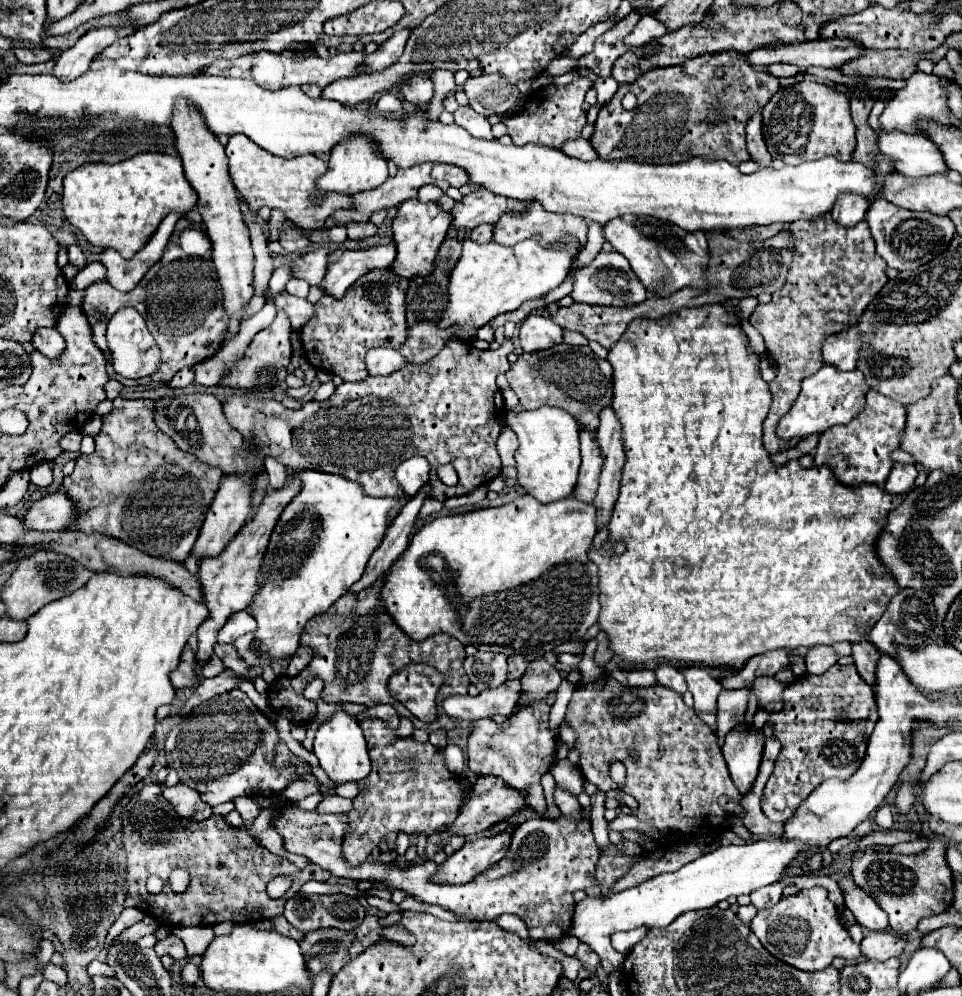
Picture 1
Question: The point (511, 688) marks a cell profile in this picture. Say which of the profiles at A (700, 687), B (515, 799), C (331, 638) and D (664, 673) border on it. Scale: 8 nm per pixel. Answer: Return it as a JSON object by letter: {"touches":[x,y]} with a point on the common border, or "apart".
{"A":"apart","B":"apart","C":{"touches":[455,694]},"D":"apart"}

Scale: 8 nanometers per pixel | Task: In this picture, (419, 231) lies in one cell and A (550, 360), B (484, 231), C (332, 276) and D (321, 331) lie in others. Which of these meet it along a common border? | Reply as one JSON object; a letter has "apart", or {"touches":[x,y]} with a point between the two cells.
{"A":"apart","B":"apart","C":{"touches":[395,255]},"D":{"touches":[398,275]}}

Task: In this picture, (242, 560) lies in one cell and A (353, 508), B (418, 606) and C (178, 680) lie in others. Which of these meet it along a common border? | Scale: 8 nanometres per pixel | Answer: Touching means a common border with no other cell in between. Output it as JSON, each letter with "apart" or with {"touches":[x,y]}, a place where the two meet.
{"A":{"touches":[270,538]},"B":"apart","C":{"touches":[195,660]}}

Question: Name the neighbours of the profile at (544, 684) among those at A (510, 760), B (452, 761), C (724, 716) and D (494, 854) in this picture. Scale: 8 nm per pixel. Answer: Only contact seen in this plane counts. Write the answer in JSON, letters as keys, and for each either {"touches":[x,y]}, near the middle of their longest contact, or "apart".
{"A":{"touches":[536,700]},"B":"apart","C":"apart","D":"apart"}

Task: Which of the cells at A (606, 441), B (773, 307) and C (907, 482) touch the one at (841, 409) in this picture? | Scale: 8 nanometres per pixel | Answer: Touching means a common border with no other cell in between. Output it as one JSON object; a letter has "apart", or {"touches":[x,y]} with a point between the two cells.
{"A":"apart","B":{"touches":[792,404]},"C":"apart"}

